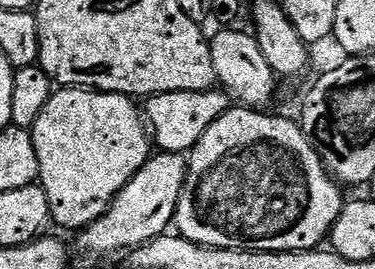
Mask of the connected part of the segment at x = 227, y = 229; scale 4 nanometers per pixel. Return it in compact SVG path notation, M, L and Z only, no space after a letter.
M231 107L226 110L208 131L197 141L188 154L186 182L184 191L180 191L180 203L174 212L174 225L184 239L197 245L208 247L228 247L229 249L247 249L248 251L272 251L273 253L299 253L305 249L317 249L329 238L330 229L336 223L344 204L343 186L335 181L312 147L312 143L302 134L302 126L297 120L289 121L286 117L273 117L270 111L259 111L254 107Z

